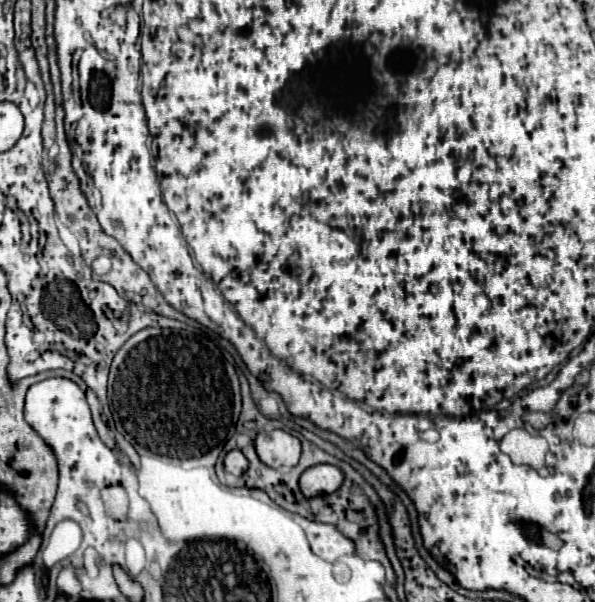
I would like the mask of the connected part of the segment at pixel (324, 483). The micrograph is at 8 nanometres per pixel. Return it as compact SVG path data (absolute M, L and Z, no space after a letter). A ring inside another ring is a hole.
M316 464L300 476L300 490L306 498L332 494L344 482L344 472L332 464Z

